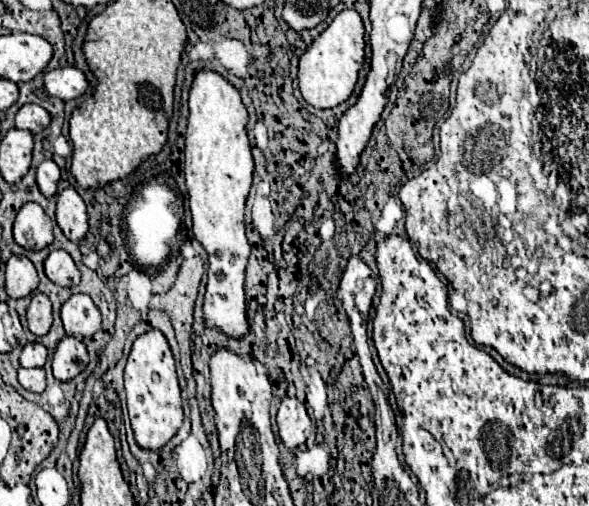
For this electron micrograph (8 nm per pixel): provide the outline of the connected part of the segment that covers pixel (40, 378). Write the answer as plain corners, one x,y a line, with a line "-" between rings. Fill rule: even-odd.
20,368
18,382
28,392
44,392
44,388
46,388
46,376
44,376
42,368

